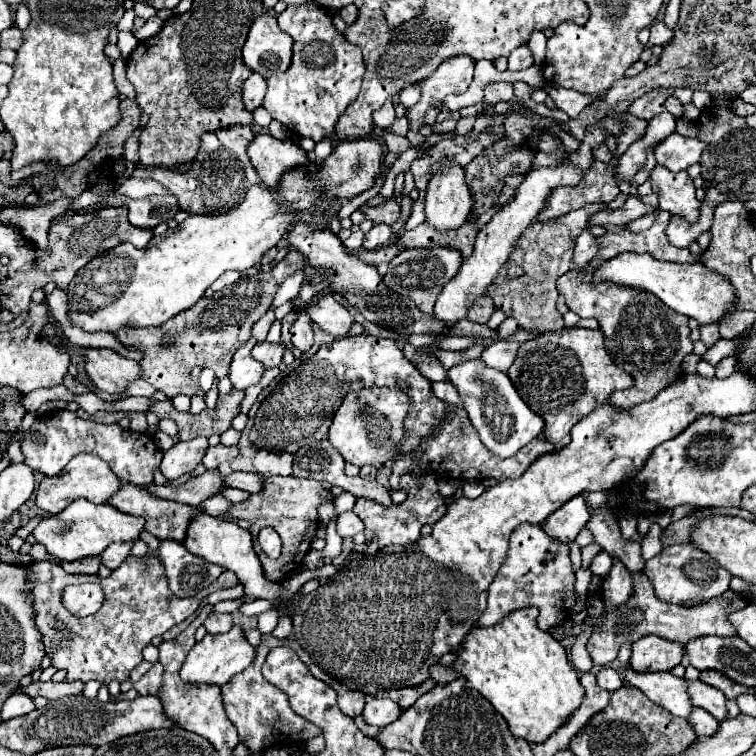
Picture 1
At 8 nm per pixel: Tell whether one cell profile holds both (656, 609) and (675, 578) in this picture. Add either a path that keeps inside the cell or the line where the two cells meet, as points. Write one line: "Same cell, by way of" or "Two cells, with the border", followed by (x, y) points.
Two cells, with the border (642, 572), (652, 583), (658, 598), (678, 606), (692, 607), (702, 605), (704, 602), (709, 602), (712, 598), (725, 594), (729, 589)

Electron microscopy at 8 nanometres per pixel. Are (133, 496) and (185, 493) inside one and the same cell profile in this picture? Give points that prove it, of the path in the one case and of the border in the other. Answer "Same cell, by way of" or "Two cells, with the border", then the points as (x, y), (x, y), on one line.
Two cells, with the border (145, 487), (148, 494), (162, 498), (162, 500), (201, 507)

